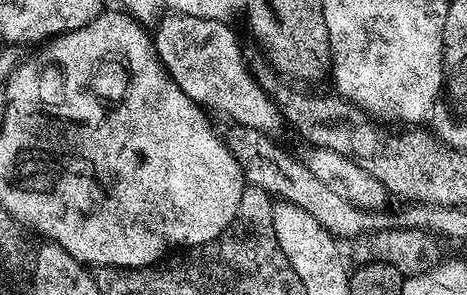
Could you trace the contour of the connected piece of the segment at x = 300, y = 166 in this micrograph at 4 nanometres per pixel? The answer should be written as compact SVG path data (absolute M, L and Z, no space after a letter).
M231 125L230 130L224 134L224 141L229 151L236 158L238 164L241 166L241 172L243 179L251 186L255 188L264 189L269 193L271 197L298 205L300 209L304 209L306 213L312 214L314 218L331 236L338 240L353 240L362 234L367 232L373 232L373 230L382 230L384 228L391 227L392 220L389 216L380 211L380 208L364 207L357 202L350 202L346 198L331 191L327 185L314 177L312 171L304 165L303 161L300 161L288 154L286 154L269 136L270 134L264 130L258 130L250 126Z

